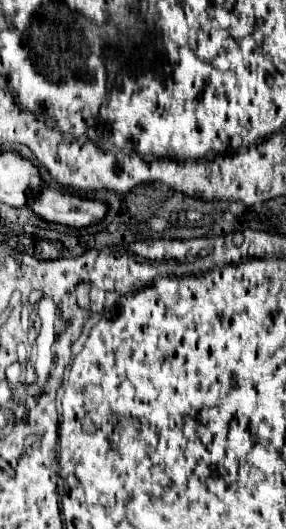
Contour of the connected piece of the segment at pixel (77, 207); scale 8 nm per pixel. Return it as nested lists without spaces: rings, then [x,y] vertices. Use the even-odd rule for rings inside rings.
[[[43,190],[39,196],[31,196],[27,206],[49,222],[59,222],[73,228],[97,224],[107,214],[107,204],[97,198],[79,198],[55,190]]]

